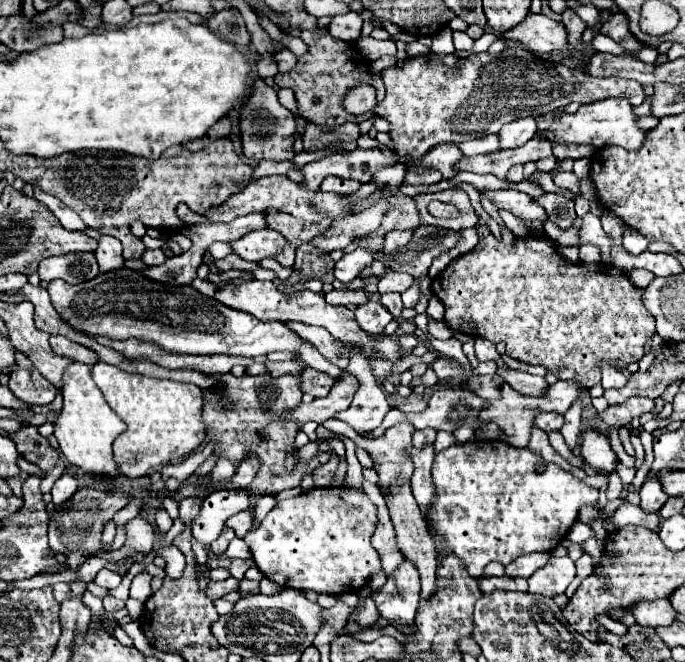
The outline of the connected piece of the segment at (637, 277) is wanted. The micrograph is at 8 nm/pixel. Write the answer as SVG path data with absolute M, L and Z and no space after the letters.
M630 270L628 276L630 276L630 282L636 284L638 288L644 288L654 280L654 276L648 270Z

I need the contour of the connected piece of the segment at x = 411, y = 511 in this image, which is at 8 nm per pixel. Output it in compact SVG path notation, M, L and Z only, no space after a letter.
M394 484L392 488L388 488L386 494L386 504L396 528L396 538L398 538L398 548L404 552L404 556L408 560L412 560L420 572L420 582L422 582L422 592L420 598L430 598L436 590L436 546L434 540L428 534L428 524L412 496L412 488L408 484Z

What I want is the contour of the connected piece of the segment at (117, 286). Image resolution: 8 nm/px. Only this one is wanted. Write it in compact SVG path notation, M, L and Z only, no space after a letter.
M122 268L98 274L84 284L54 280L48 286L52 306L78 332L110 340L150 340L170 352L262 356L274 350L298 352L302 338L282 322L260 322L252 314L232 310L214 298L202 296L192 286L164 286Z

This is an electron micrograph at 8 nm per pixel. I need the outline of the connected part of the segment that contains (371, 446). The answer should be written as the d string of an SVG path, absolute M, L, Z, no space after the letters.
M402 422L396 424L392 428L388 428L380 438L362 438L358 434L358 440L354 442L356 446L364 448L372 460L374 460L374 468L380 476L380 490L384 494L384 486L388 486L388 482L392 482L392 478L396 474L404 474L404 478L412 478L412 462L404 462L406 458L410 458L408 450L412 450L410 440L414 434L414 426L410 422Z

